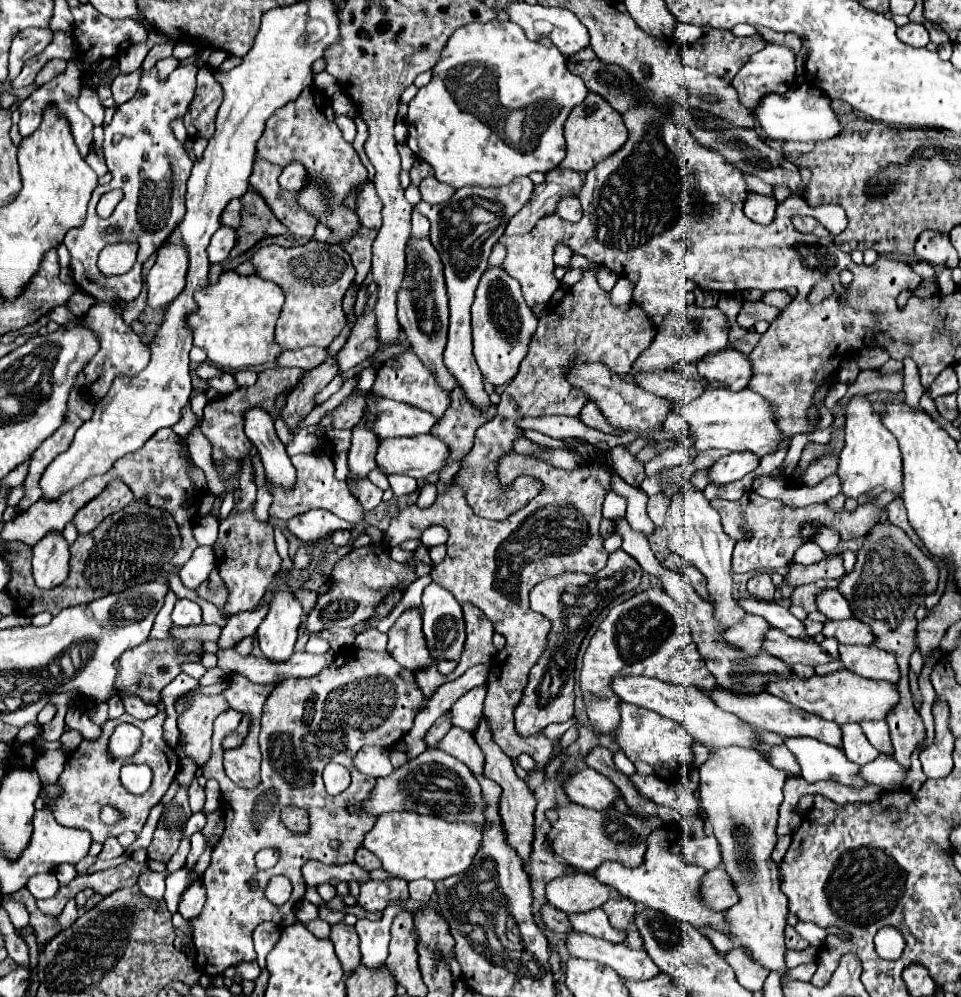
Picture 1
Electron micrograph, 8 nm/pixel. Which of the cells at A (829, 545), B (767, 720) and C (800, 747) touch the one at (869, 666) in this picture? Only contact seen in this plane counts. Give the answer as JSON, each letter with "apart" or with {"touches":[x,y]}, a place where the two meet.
{"A":"apart","B":"apart","C":"apart"}

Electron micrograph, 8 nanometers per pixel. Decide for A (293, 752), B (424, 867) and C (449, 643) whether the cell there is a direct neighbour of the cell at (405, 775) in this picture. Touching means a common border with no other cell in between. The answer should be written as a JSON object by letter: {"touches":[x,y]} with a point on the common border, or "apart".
{"A":{"touches":[362,801]},"B":{"touches":[432,814]},"C":"apart"}

